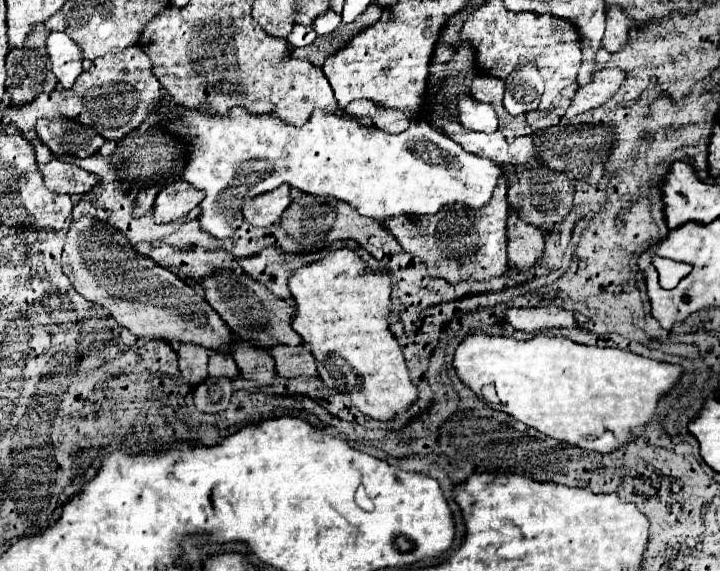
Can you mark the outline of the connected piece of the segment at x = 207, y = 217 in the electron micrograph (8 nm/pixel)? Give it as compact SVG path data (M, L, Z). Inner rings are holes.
M164 95L160 125L190 143L182 177L196 189L204 191L204 199L198 205L198 223L202 231L220 241L226 241L234 235L230 221L234 219L234 213L244 207L244 203L270 189L276 189L280 183L310 195L334 197L338 201L350 203L364 217L388 219L394 215L436 215L442 207L456 203L478 211L490 201L498 179L506 175L504 165L492 163L490 159L474 153L466 153L458 143L444 133L434 131L426 121L414 121L404 133L388 135L380 129L366 129L350 115L326 115L324 111L316 109L310 121L296 129L288 123L282 123L274 115L246 115L246 111L240 107L234 107L230 115L224 117L208 115L196 109L184 109L176 105L170 95Z

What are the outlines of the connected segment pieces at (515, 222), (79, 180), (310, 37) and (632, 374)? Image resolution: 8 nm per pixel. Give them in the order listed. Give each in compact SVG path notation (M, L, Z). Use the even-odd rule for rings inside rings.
M514 211L508 213L508 259L518 271L532 269L544 253L544 233L522 219Z
M52 159L50 163L38 163L38 171L44 175L44 183L50 191L68 193L68 195L82 195L96 185L96 177L88 171L76 167L74 163Z
M296 25L290 33L290 45L292 47L306 47L316 39L316 33L312 31L312 27L304 27L304 25Z
M542 333L532 337L530 341L470 335L456 349L454 369L458 377L492 409L500 409L548 437L598 453L612 453L634 437L640 437L656 417L658 403L684 375L682 367L674 363L652 361L626 349L578 345L566 337L550 337ZM486 385L494 385L496 399L484 395Z

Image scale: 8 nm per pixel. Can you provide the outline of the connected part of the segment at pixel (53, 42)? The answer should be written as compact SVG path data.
M50 33L46 39L46 51L52 63L52 73L58 83L68 89L82 73L82 55L78 45L66 33Z

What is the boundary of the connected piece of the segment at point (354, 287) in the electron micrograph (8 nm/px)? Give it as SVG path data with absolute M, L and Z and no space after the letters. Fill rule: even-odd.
M338 249L324 259L304 265L288 281L296 299L292 329L310 347L318 361L320 379L340 393L364 415L378 421L400 419L418 399L402 347L390 331L392 287L382 271L370 273L350 249Z

